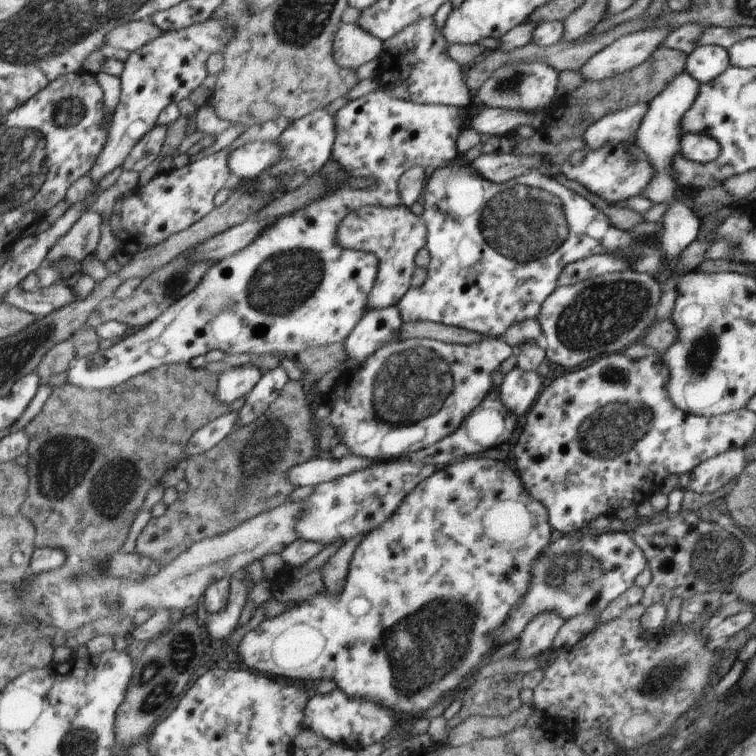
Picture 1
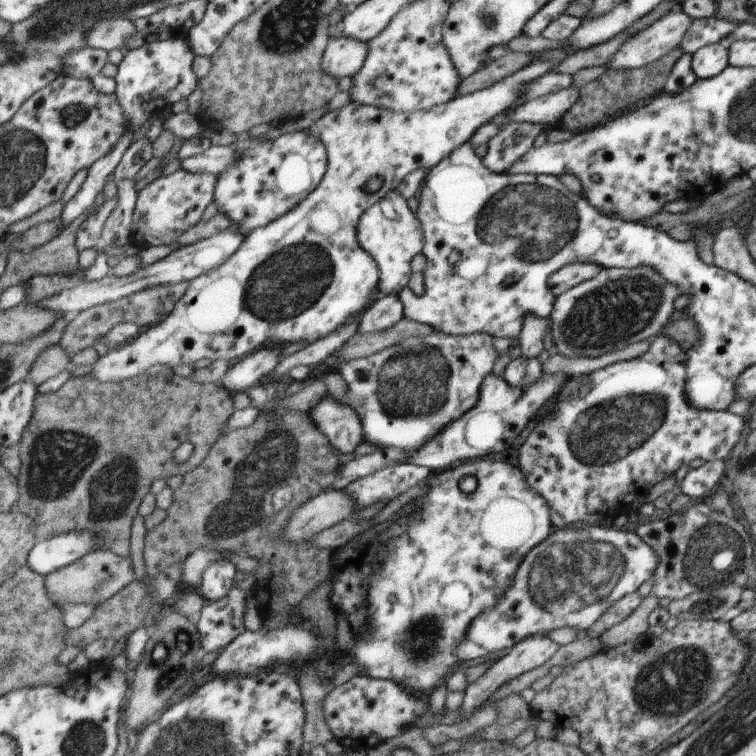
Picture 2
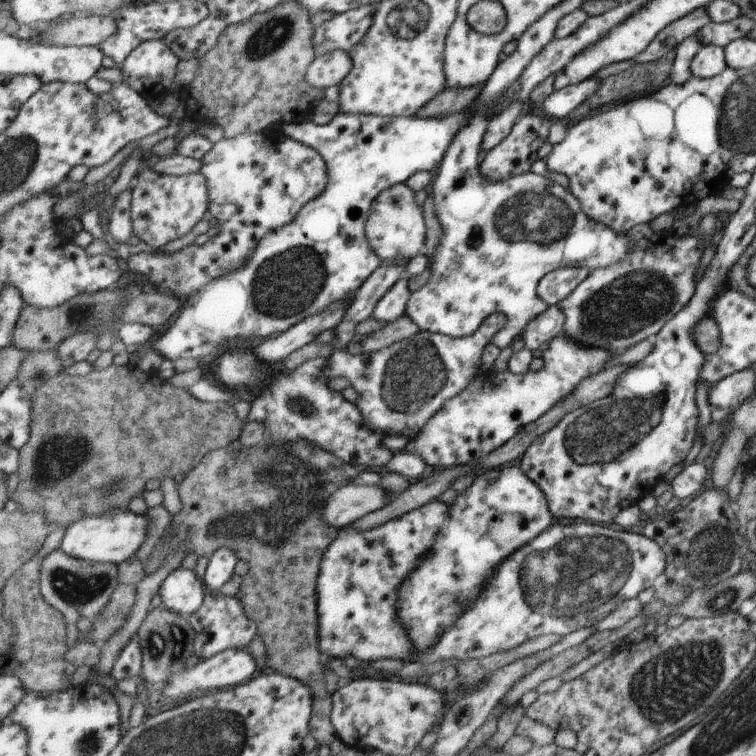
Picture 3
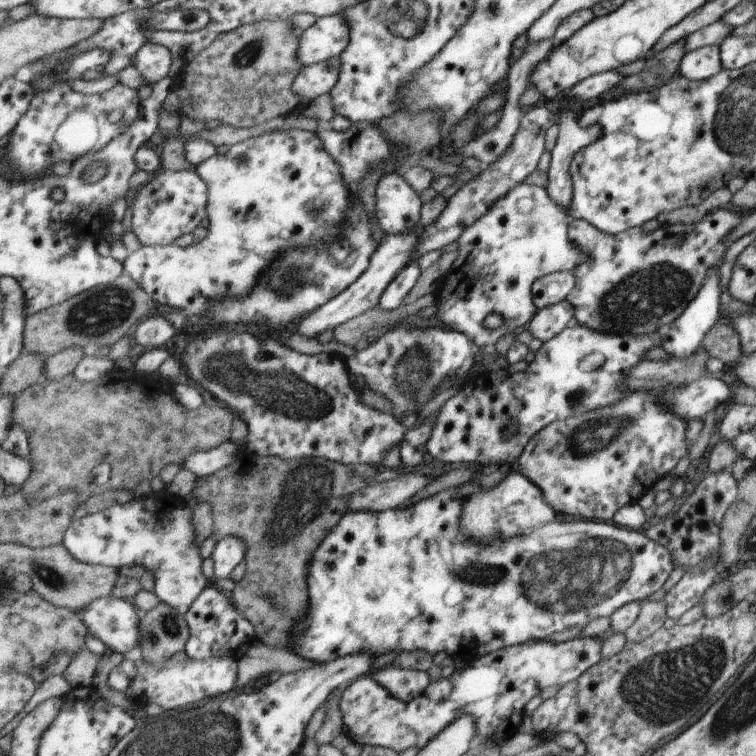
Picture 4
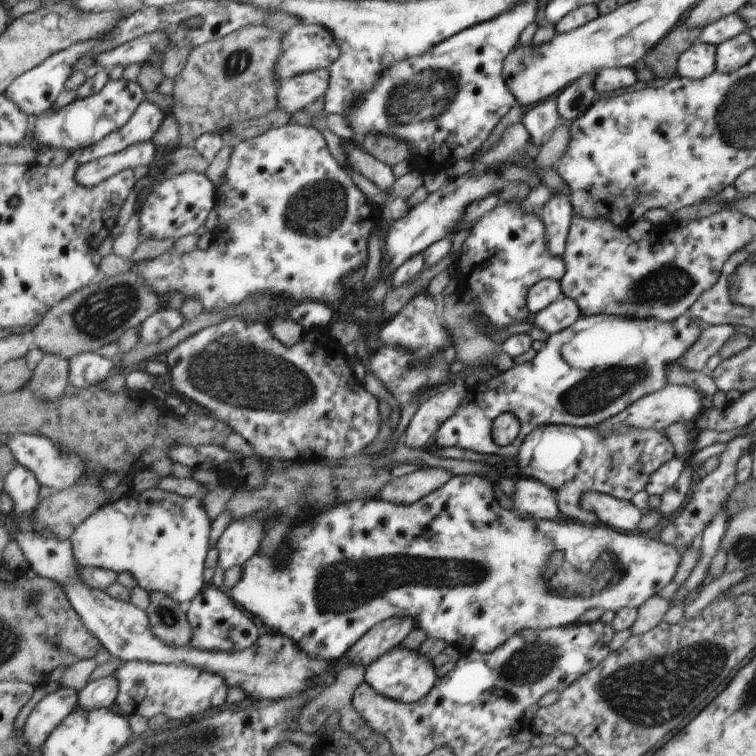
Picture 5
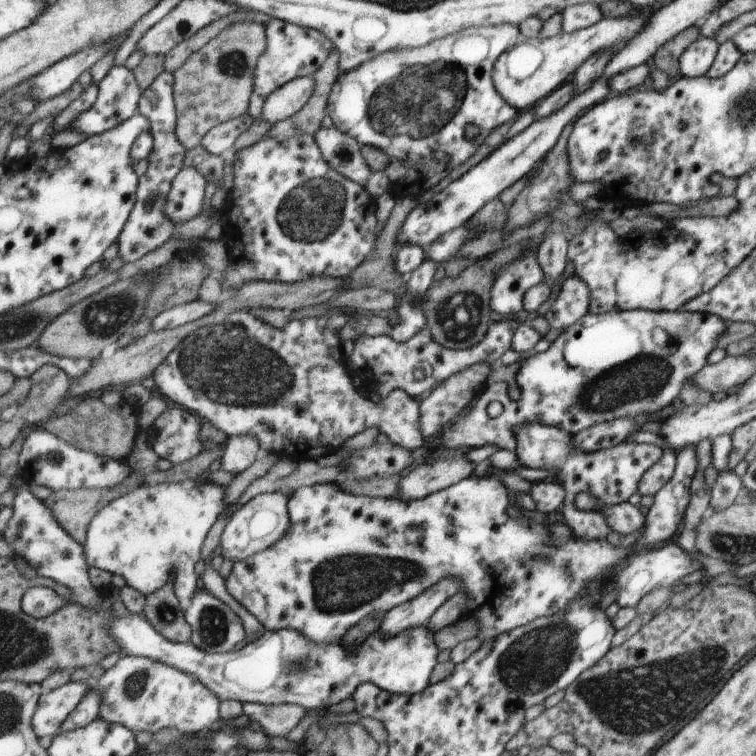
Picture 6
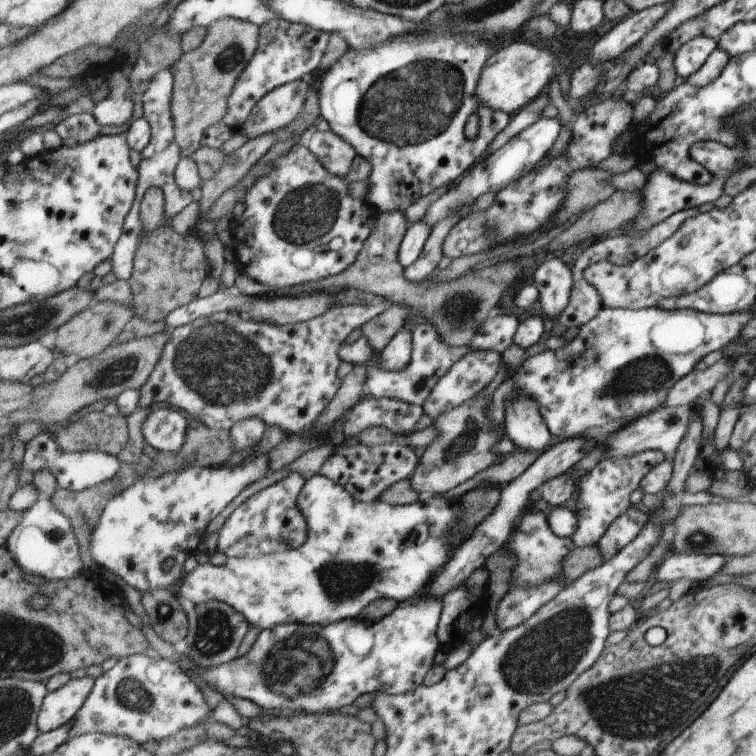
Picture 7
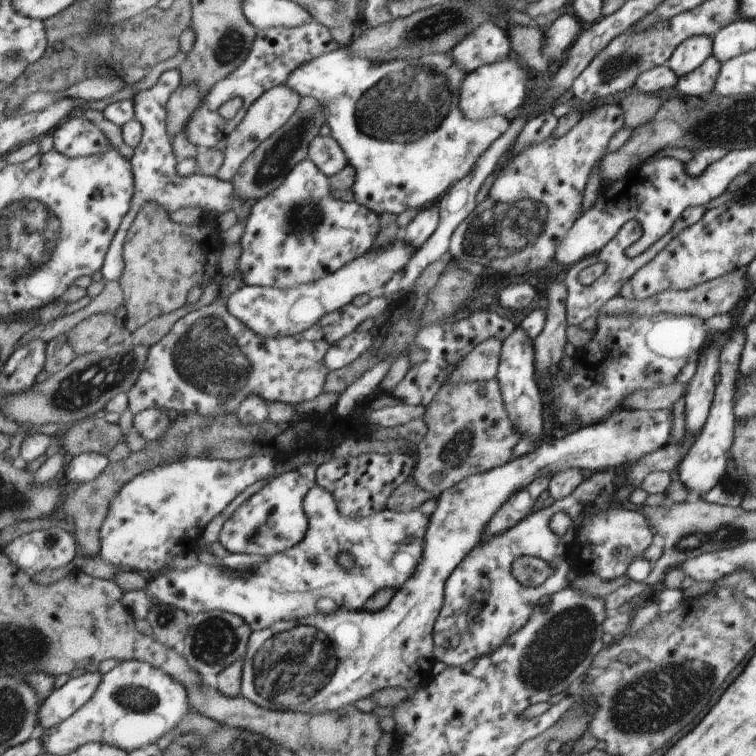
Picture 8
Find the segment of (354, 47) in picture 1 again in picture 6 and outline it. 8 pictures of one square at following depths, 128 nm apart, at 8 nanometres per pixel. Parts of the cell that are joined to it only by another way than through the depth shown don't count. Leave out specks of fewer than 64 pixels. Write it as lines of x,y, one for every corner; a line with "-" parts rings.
312,75
298,77
278,87
276,92
266,100
262,120
276,124
294,116
310,100
314,92

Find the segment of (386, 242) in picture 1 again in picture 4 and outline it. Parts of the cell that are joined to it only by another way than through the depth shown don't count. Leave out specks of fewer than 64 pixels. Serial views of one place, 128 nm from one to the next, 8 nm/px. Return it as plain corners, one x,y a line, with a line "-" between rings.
393,171
381,176
376,187
376,222
382,234
404,234
420,220
424,204
419,194

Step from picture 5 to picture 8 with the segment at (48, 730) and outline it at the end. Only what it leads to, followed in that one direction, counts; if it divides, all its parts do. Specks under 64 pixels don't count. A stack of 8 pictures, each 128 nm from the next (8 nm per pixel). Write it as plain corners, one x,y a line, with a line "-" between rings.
100,670
88,672
72,679
66,686
56,689
42,708
42,729
60,726
90,702
102,686
104,674

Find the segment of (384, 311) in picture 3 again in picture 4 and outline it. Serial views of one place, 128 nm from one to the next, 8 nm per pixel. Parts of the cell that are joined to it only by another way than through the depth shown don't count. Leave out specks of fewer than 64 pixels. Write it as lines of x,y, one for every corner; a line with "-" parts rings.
412,262
412,264
406,265
406,268
403,268
390,284
388,288
384,290
382,296
380,297
379,306
382,310
394,310
398,308
406,294
412,290
414,284
418,280
422,270
418,268
417,262

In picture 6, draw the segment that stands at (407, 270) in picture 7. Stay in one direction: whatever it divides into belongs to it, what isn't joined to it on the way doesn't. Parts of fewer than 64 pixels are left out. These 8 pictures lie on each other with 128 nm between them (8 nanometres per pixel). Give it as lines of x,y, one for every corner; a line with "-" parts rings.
425,257
420,266
410,272
406,283
406,294
397,303
398,324
391,327
389,335
396,342
406,342
426,326
426,315
422,300
432,287
437,263

